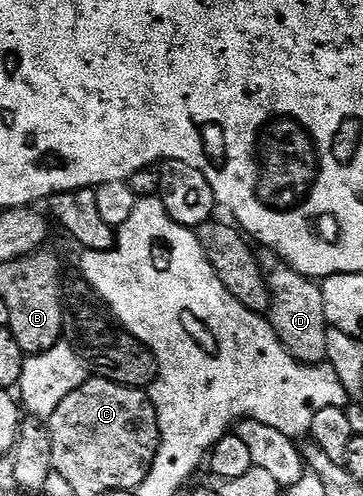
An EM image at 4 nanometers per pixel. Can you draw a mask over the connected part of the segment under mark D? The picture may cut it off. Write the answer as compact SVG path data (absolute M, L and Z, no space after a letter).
M263 250L258 255L258 263L266 277L266 289L270 292L268 322L276 337L293 359L301 363L317 365L326 358L326 332L328 324L324 313L324 297L321 286L309 275L301 275L278 258L273 251Z

